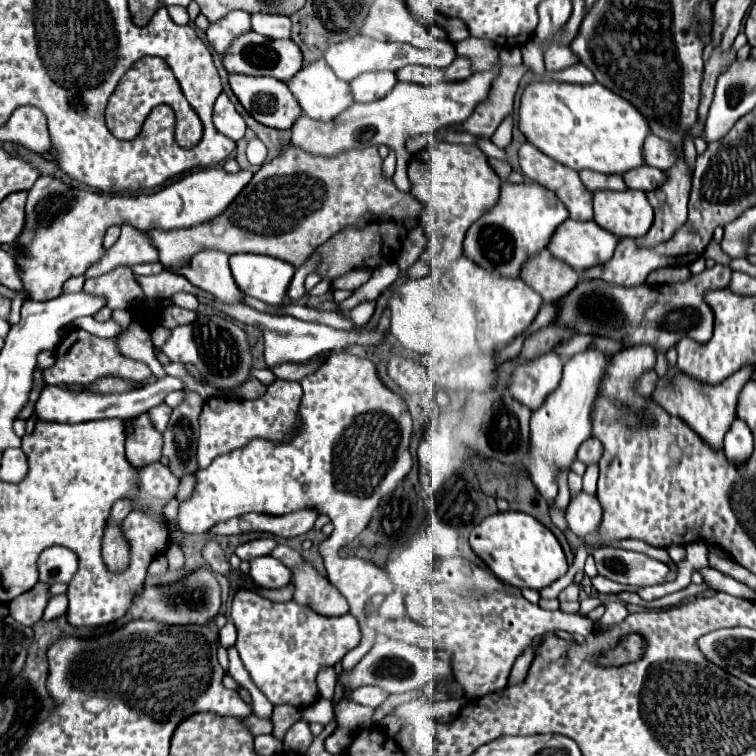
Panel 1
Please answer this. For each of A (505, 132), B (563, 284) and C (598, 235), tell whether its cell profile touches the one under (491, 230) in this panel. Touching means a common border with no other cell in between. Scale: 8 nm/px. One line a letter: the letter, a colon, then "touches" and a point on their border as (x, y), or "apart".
A: apart
B: touches (527, 260)
C: touches (555, 231)

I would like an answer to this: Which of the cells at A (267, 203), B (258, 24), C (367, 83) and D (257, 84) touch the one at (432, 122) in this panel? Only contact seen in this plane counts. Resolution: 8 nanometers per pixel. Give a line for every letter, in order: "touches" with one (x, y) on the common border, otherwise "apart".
A: touches (334, 155)
B: apart
C: touches (379, 98)
D: touches (295, 120)

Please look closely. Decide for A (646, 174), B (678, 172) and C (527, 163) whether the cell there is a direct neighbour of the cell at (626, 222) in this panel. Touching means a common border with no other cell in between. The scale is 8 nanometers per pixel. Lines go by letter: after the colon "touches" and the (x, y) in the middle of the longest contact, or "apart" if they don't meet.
A: touches (636, 189)
B: touches (653, 216)
C: touches (592, 207)

